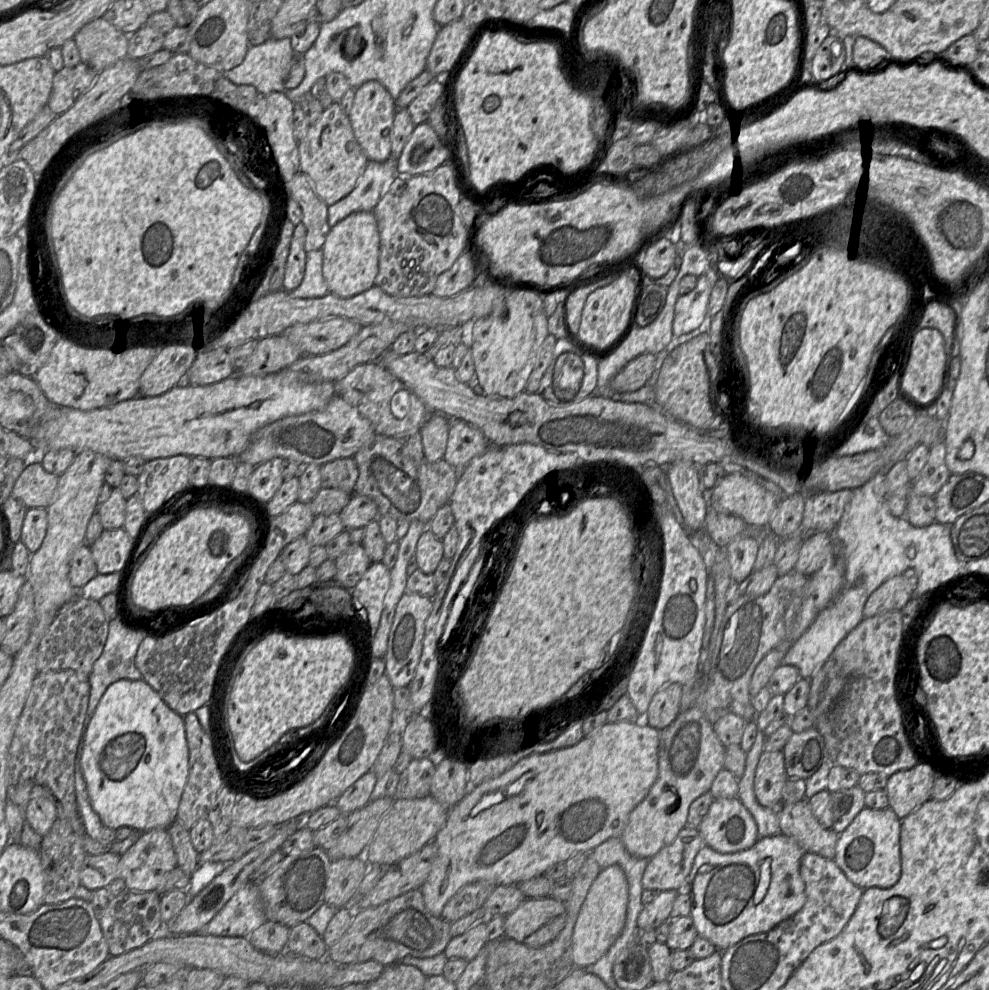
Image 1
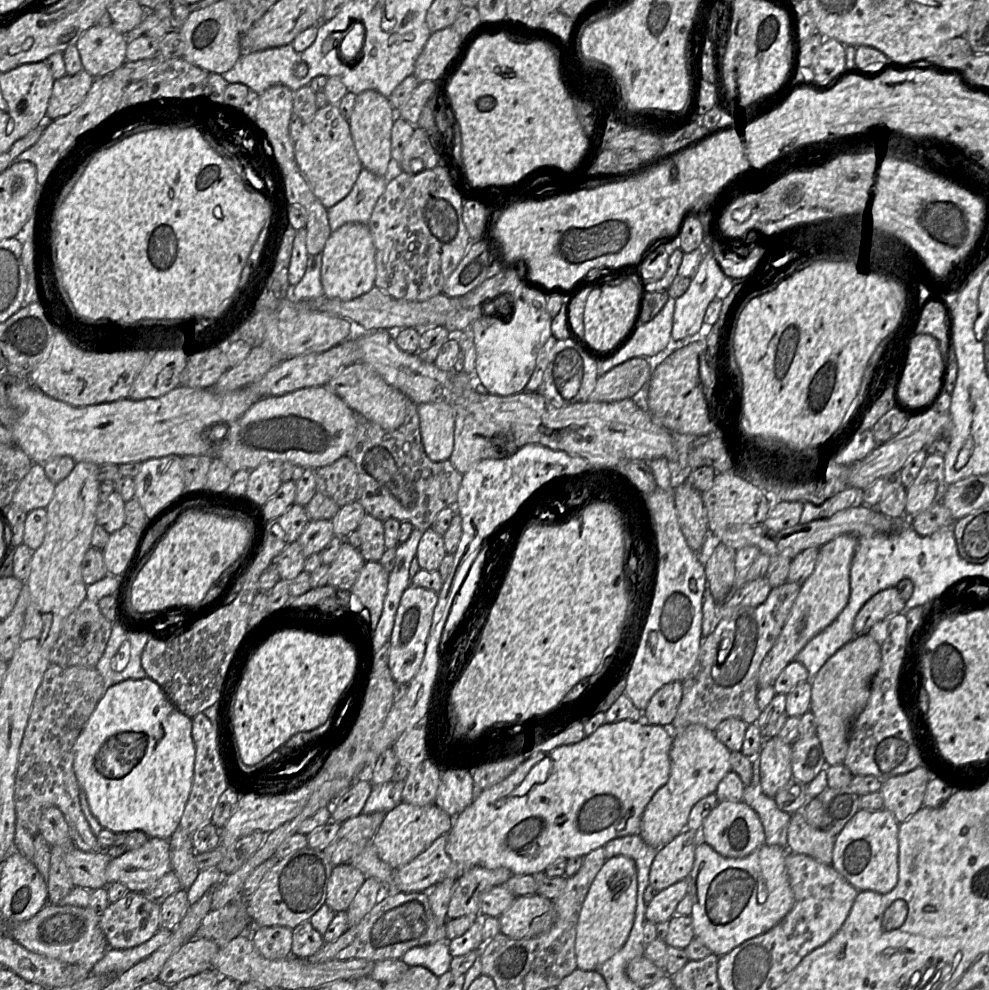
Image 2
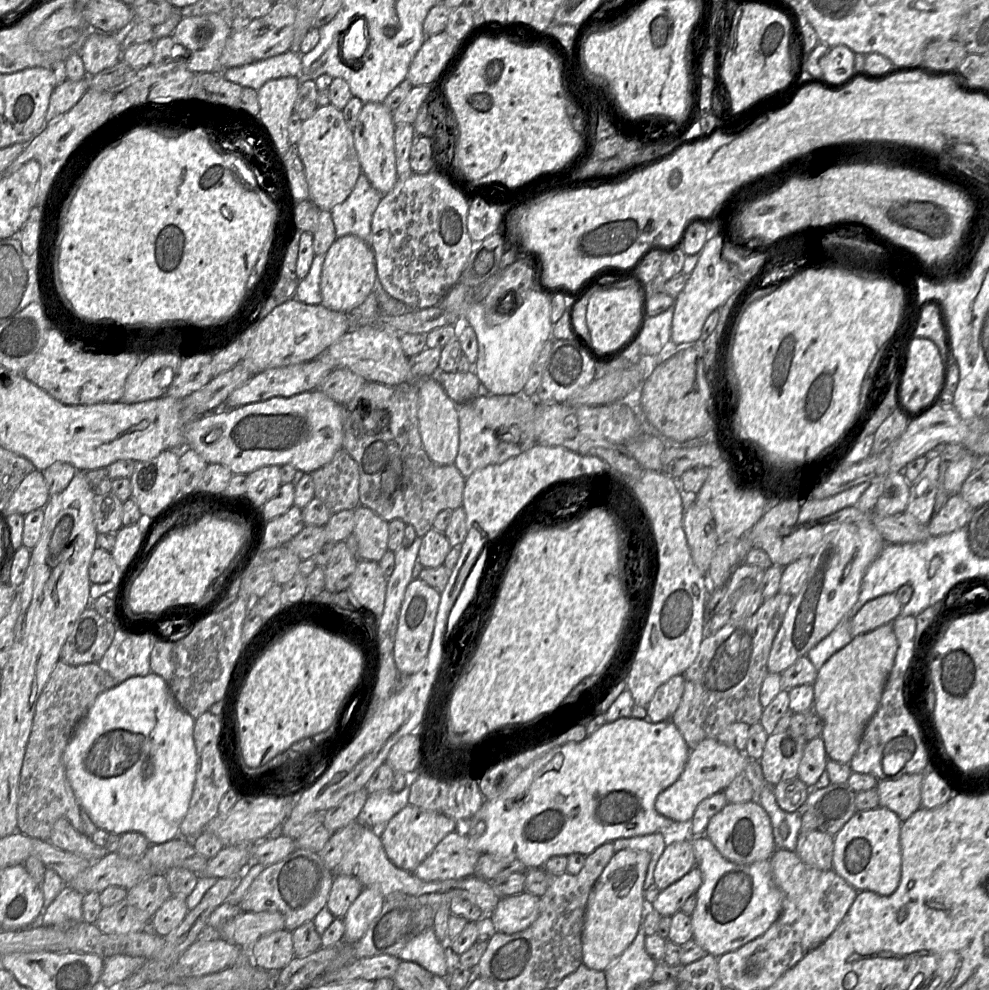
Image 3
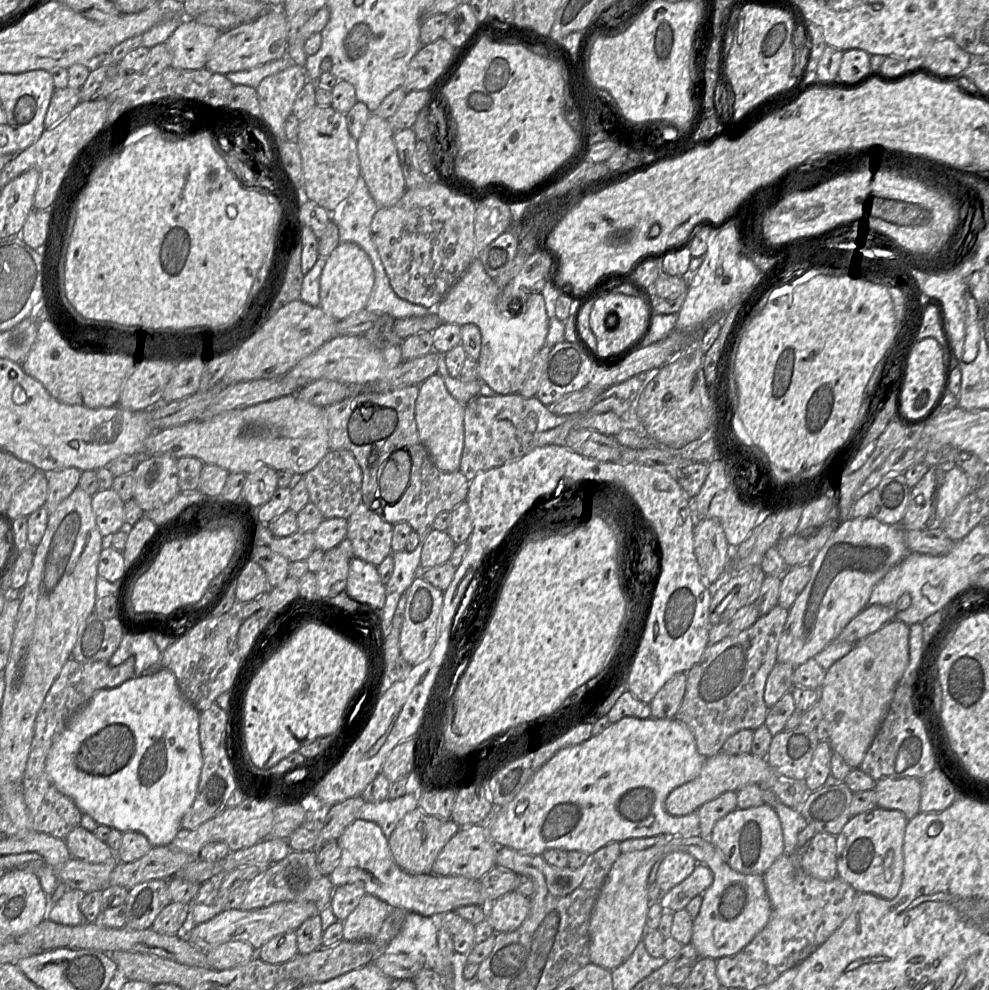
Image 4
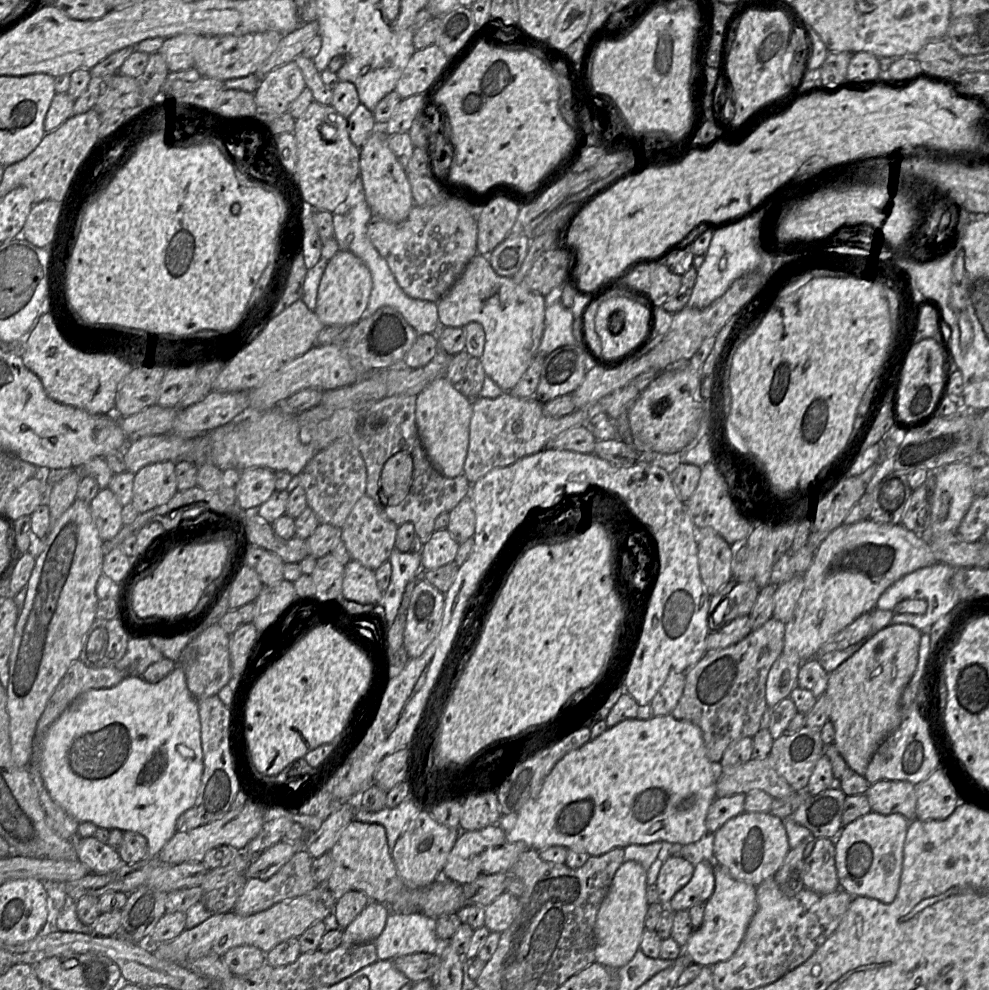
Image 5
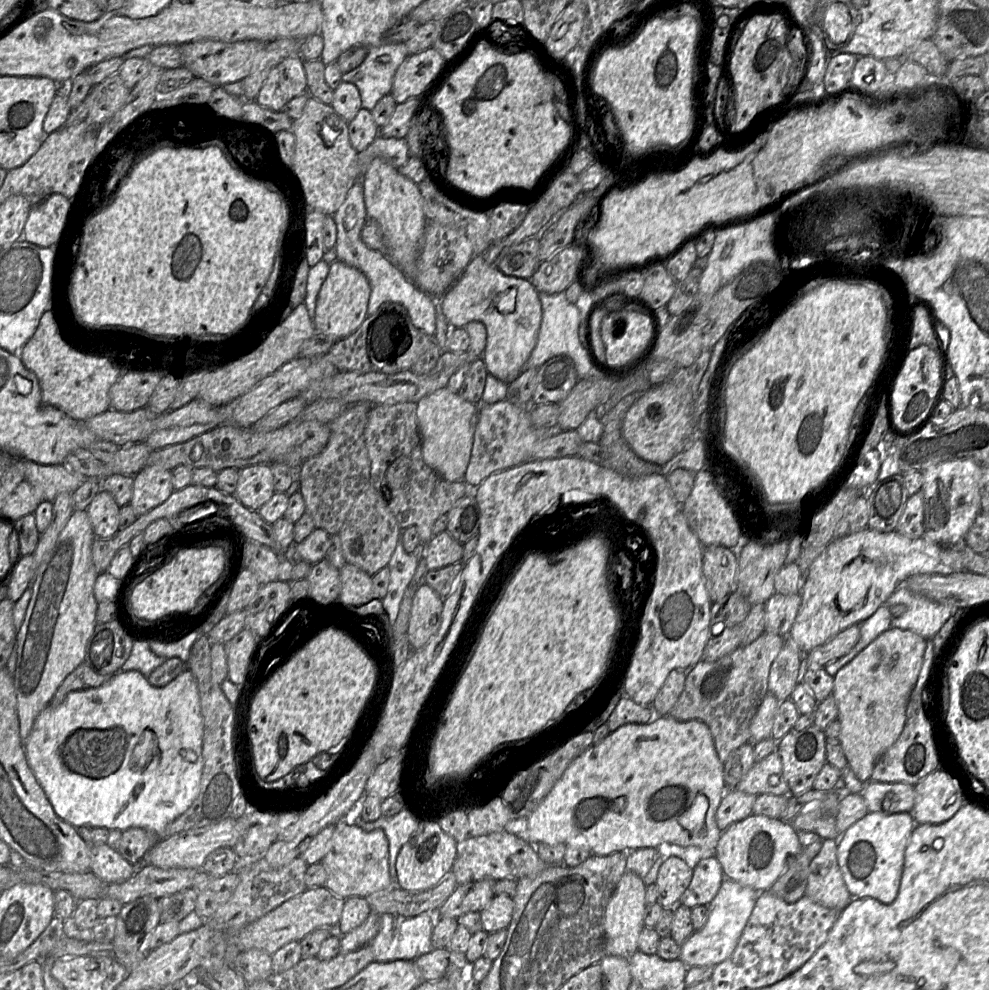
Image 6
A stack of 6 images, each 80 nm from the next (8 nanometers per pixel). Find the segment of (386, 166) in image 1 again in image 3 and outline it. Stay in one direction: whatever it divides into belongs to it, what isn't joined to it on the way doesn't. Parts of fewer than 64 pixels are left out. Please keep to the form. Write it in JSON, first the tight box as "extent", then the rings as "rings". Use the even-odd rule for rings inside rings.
{"extent":[331,173,382,245],"rings":[[[361,173],[350,195],[331,209],[336,237],[353,234],[370,245],[373,214],[382,199],[364,173]]]}

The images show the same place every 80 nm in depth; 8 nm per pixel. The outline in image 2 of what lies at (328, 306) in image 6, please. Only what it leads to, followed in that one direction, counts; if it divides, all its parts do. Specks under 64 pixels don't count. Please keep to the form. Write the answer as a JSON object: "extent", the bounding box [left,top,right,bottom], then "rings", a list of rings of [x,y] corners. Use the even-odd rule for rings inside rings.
{"extent":[321,222,375,300],"rings":[[[348,222],[333,231],[322,251],[321,281],[324,297],[353,300],[375,286],[375,245],[368,224]]]}

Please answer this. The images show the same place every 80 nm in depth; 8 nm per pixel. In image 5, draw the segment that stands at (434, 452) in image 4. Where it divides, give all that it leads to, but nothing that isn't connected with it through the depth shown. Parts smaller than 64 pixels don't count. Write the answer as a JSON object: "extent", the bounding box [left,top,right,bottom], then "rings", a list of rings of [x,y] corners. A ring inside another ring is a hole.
{"extent":[416,376,472,478],"rings":[[[443,376],[429,384],[417,397],[416,424],[423,447],[434,468],[447,478],[463,474],[469,445],[472,400],[462,395]]]}

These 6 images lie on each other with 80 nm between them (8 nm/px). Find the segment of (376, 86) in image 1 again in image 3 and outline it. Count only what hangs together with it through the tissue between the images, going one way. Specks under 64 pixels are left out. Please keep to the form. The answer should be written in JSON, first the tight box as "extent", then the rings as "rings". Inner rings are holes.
{"extent":[353,103,398,194],"rings":[[[364,103],[353,128],[354,145],[361,171],[381,194],[387,194],[392,190],[398,179],[394,148],[395,123],[392,113],[393,111],[390,111],[383,103]]]}

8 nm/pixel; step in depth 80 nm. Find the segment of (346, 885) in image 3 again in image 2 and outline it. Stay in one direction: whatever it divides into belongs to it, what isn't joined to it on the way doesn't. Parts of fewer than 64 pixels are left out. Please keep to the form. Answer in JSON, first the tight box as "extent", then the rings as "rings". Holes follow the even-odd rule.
{"extent":[326,863,365,913],"rings":[[[350,863],[333,866],[327,885],[326,905],[334,913],[346,911],[363,885],[365,875]]]}

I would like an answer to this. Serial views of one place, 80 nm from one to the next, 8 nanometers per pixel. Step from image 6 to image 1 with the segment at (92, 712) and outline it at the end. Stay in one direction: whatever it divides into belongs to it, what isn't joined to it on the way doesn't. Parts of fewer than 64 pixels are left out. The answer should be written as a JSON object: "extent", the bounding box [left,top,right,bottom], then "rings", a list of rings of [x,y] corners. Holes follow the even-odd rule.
{"extent":[80,679,189,832],"rings":[[[120,679],[108,686],[84,732],[80,763],[91,805],[98,814],[103,826],[114,830],[120,827],[130,827],[140,832],[147,832],[153,829],[167,829],[176,820],[181,796],[189,775],[189,748],[185,733],[184,717],[173,711],[158,692],[143,679]]]}

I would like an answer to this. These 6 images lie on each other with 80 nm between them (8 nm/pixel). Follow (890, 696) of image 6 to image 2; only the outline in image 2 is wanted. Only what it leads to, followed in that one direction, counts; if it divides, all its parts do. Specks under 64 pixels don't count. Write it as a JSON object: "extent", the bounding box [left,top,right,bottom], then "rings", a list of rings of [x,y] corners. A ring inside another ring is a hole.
{"extent":[810,634,881,766],"rings":[[[868,634],[856,635],[839,649],[810,681],[811,705],[827,766],[843,764],[847,751],[850,728],[865,708],[871,692],[871,682],[881,666],[880,645]]]}

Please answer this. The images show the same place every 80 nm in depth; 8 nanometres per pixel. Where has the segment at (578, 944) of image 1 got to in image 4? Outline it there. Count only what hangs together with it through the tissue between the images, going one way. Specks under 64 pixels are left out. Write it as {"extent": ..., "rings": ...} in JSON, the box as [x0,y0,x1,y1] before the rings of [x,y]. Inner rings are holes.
{"extent":[590,845,663,971],"rings":[[[655,845],[644,850],[621,853],[613,863],[590,919],[590,963],[612,971],[631,956],[643,939],[650,907],[648,876],[655,862],[663,857],[662,845]]]}

